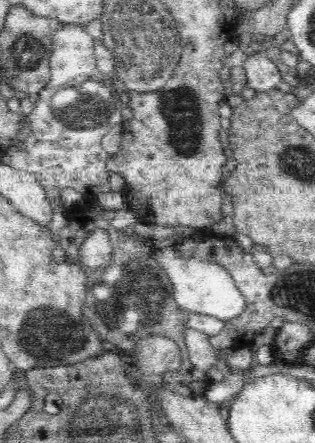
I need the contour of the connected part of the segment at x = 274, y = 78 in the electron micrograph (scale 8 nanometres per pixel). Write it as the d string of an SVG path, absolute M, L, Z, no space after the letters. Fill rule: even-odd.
M263 52L248 55L243 63L246 83L254 91L269 91L282 81L282 74L276 64Z

